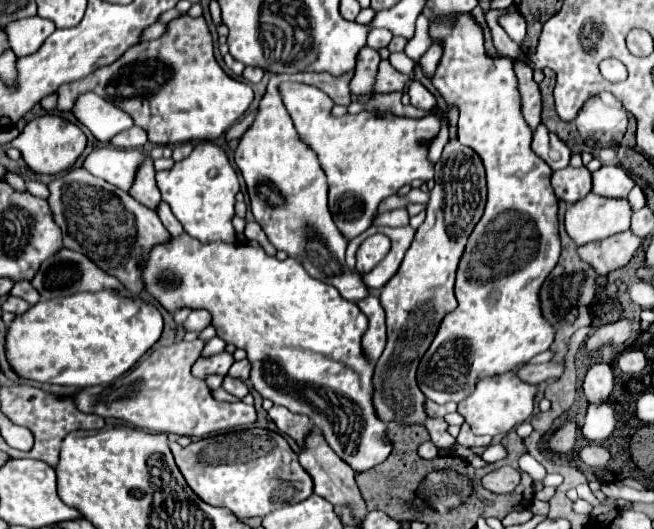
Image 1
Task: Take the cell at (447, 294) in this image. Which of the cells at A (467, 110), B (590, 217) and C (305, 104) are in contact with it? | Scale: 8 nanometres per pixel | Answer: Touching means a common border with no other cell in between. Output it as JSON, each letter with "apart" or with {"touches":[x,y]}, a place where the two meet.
{"A":{"touches":[449,311]},"B":"apart","C":{"touches":[401,261]}}

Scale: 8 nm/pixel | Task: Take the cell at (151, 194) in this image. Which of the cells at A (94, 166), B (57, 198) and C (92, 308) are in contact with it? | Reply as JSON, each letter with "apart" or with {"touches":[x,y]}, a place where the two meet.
{"A":{"touches":[136,174]},"B":{"touches":[141,203]},"C":"apart"}

